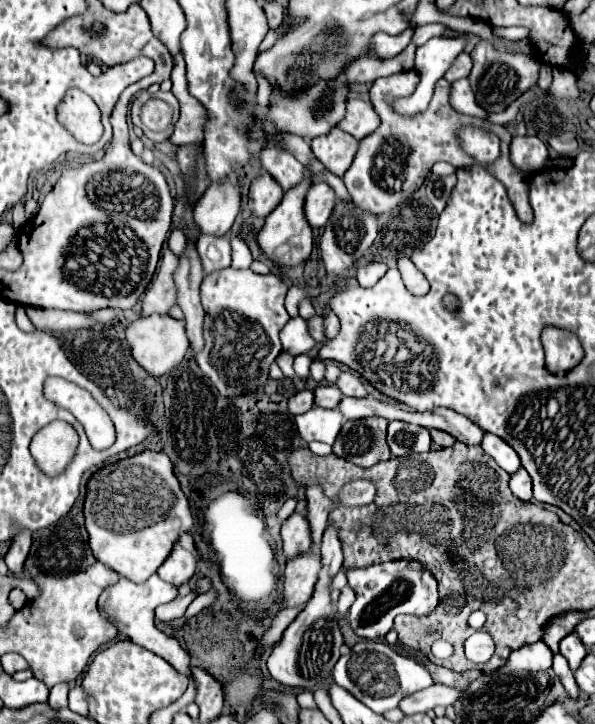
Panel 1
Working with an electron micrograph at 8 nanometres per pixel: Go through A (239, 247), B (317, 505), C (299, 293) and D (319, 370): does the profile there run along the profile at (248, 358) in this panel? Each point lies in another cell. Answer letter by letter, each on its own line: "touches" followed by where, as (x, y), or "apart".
A: touches (239, 268)
B: apart
C: touches (284, 303)
D: apart

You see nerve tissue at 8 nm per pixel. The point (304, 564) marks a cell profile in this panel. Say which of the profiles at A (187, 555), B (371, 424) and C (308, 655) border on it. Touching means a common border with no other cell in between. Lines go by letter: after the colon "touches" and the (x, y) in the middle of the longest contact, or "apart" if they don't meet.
A: apart
B: apart
C: touches (317, 579)

